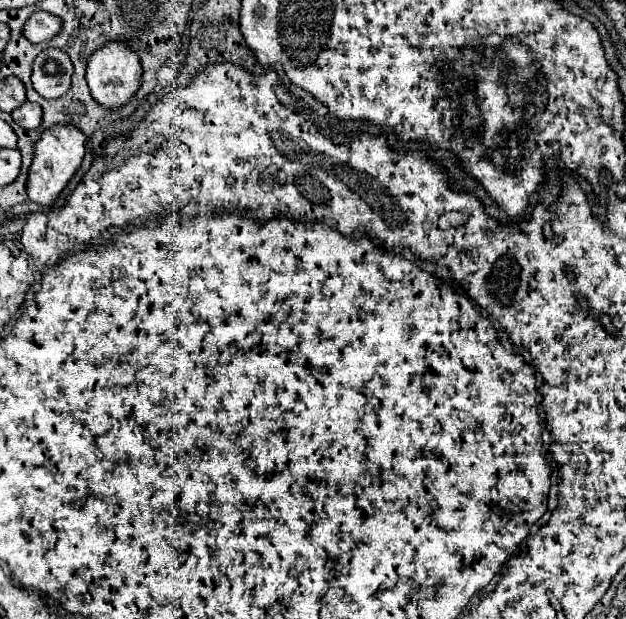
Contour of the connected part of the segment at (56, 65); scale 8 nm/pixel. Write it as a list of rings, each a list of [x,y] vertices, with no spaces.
[[[45,48],[33,62],[33,88],[47,100],[61,98],[71,88],[73,64],[59,48]]]

